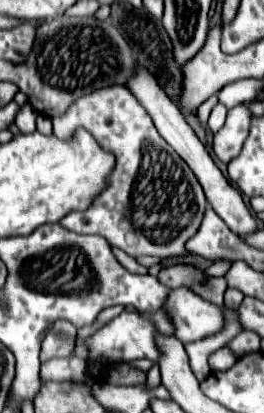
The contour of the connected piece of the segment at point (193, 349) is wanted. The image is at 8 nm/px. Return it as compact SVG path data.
M230 327L230 331L224 331L222 335L214 335L214 339L202 339L202 343L188 343L186 345L186 353L190 357L190 367L192 367L198 381L202 381L210 375L208 355L218 351L220 347L224 347L236 333L240 333L240 331L234 331L234 327Z

